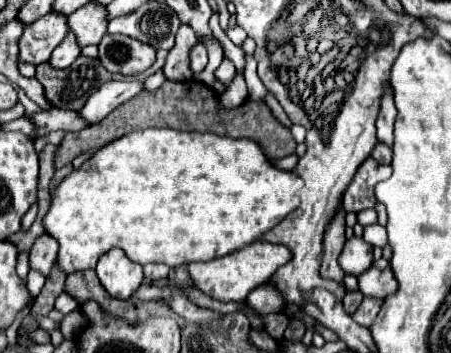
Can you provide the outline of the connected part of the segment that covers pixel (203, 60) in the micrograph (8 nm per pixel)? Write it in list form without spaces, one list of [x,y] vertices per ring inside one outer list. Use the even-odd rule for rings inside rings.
[[[203,43],[195,45],[190,54],[190,68],[193,74],[202,72],[208,64],[208,51]]]

